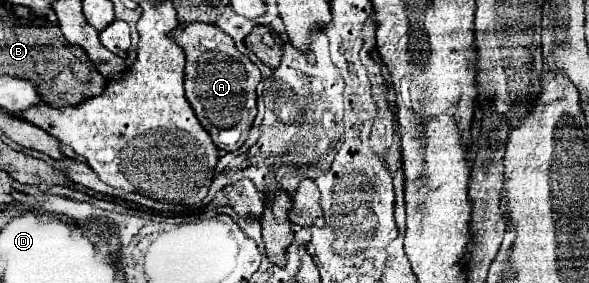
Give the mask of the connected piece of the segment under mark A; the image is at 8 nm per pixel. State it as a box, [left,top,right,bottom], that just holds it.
[169,23,261,151]

